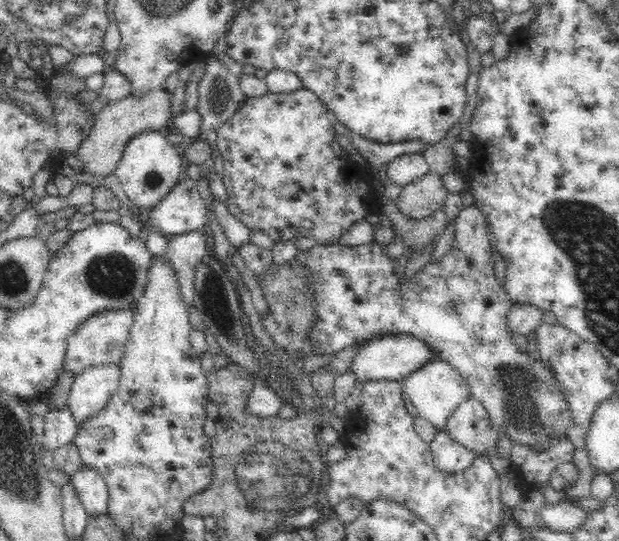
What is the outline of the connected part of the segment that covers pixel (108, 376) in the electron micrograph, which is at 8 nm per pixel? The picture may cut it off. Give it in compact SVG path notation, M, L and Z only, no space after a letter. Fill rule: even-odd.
M102 362L87 365L76 373L67 405L76 423L79 424L102 409L118 391L121 369L120 362Z

